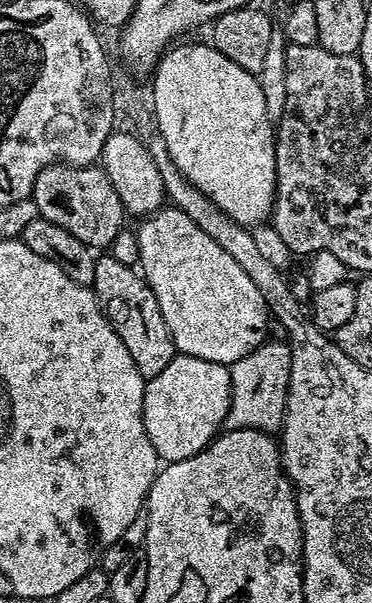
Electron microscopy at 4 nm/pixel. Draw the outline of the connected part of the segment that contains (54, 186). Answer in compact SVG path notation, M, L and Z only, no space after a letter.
M65 162L50 164L44 170L40 170L34 183L32 199L36 202L41 219L56 222L56 226L64 226L68 234L80 238L80 242L95 250L109 249L116 234L124 230L124 209L120 202L120 194L116 194L112 182L101 167L76 166Z

